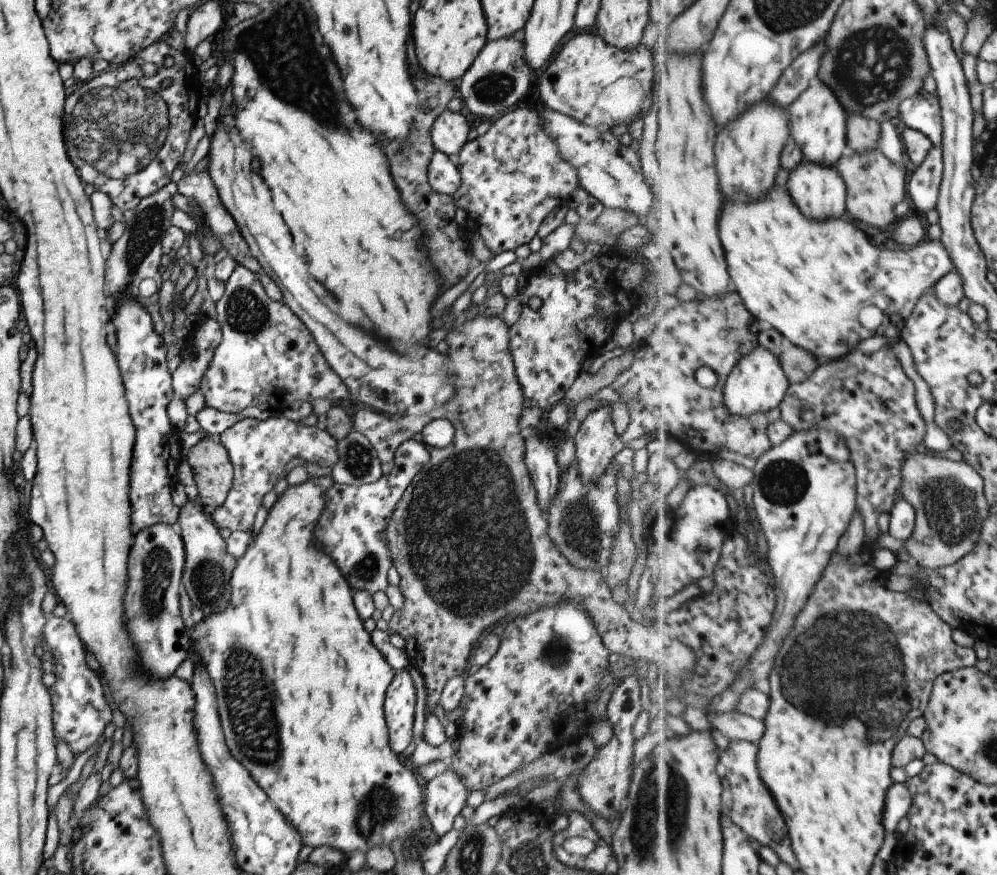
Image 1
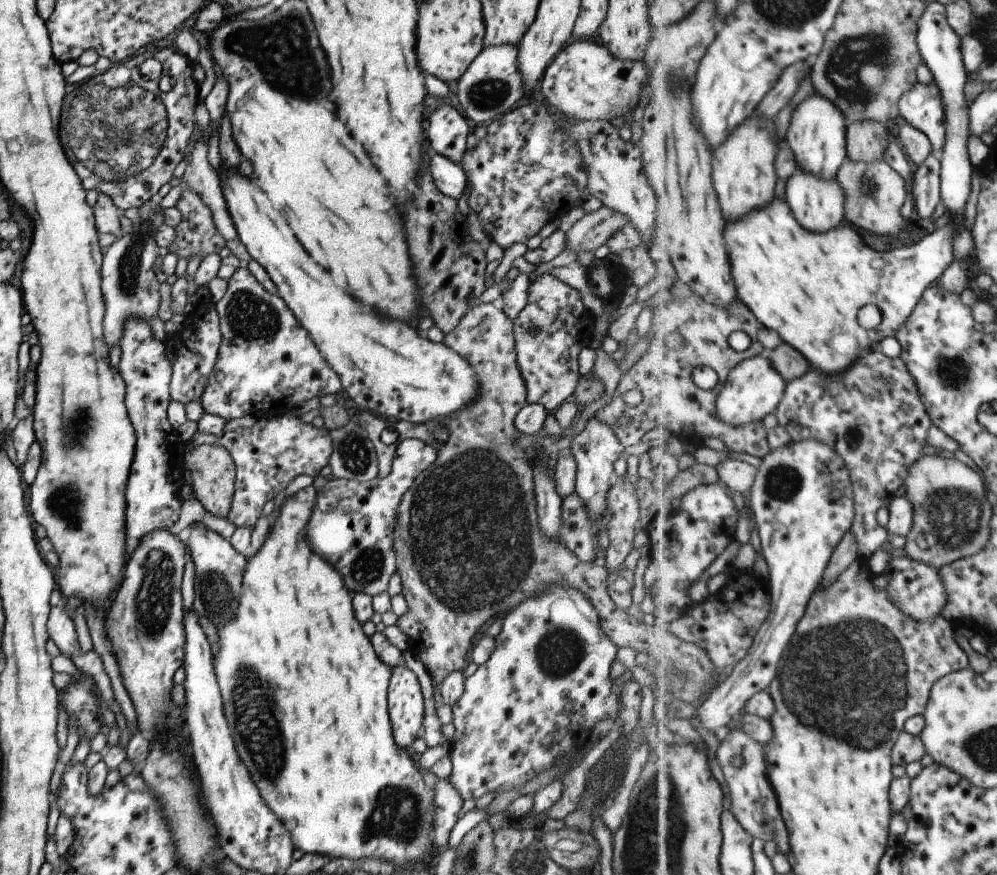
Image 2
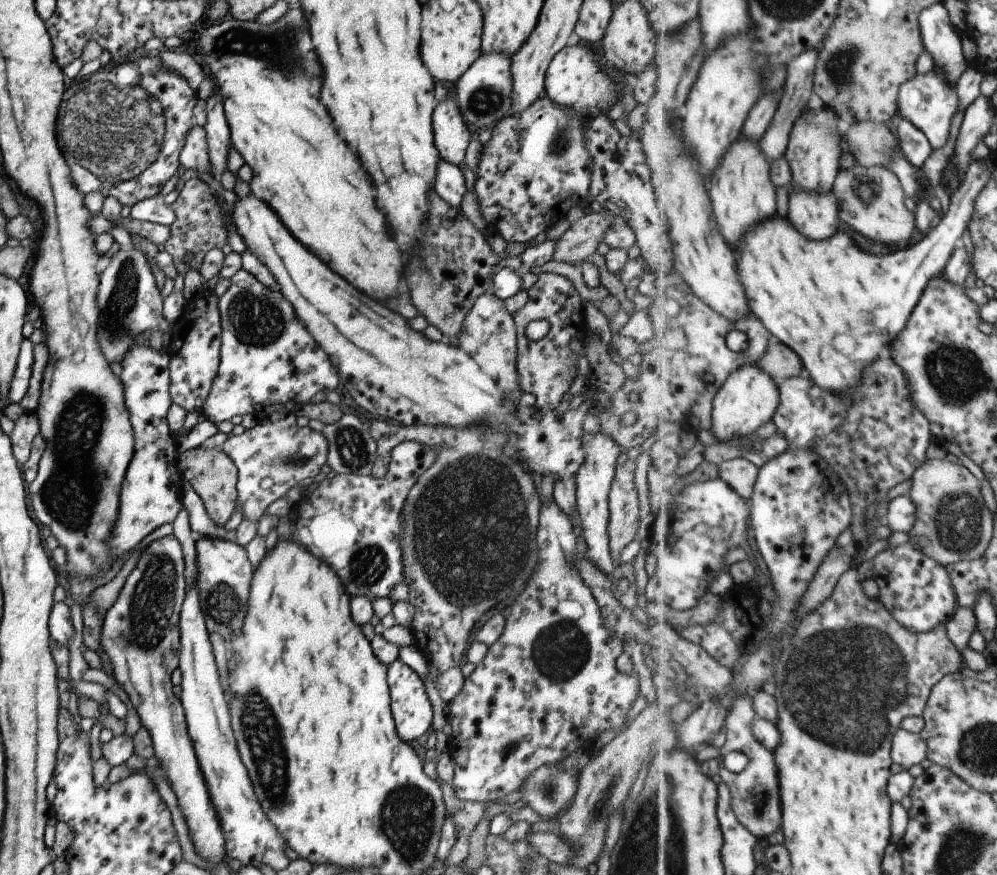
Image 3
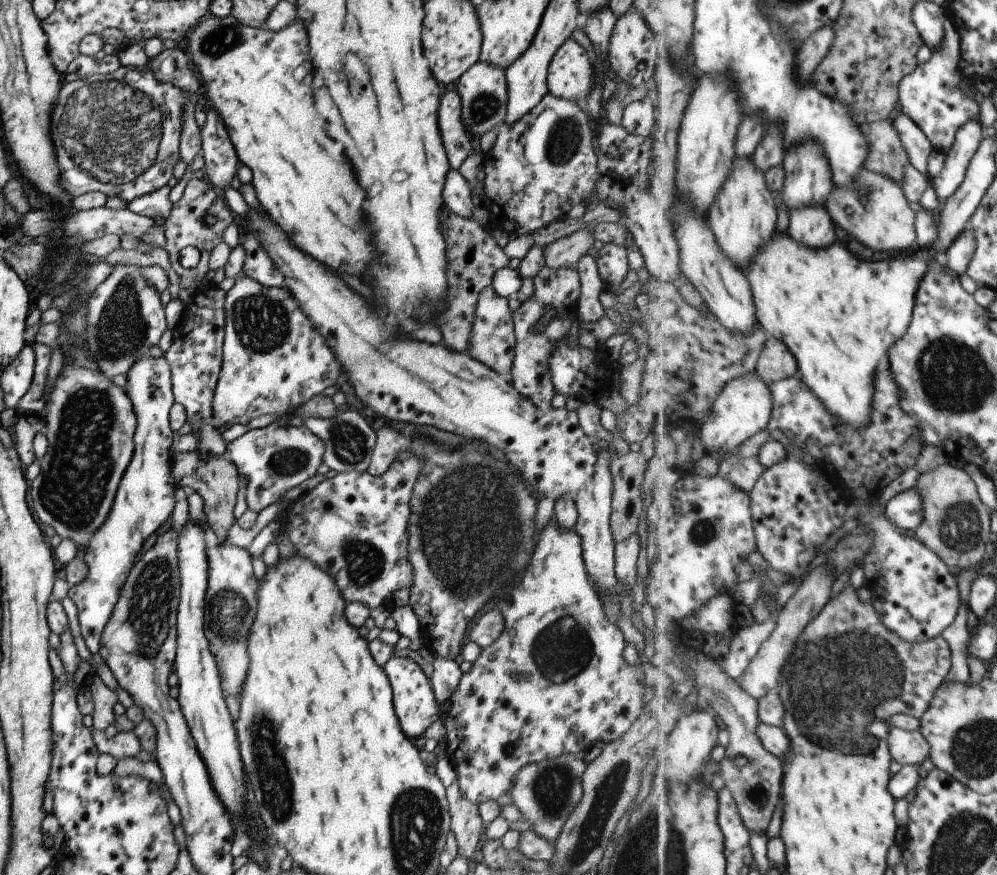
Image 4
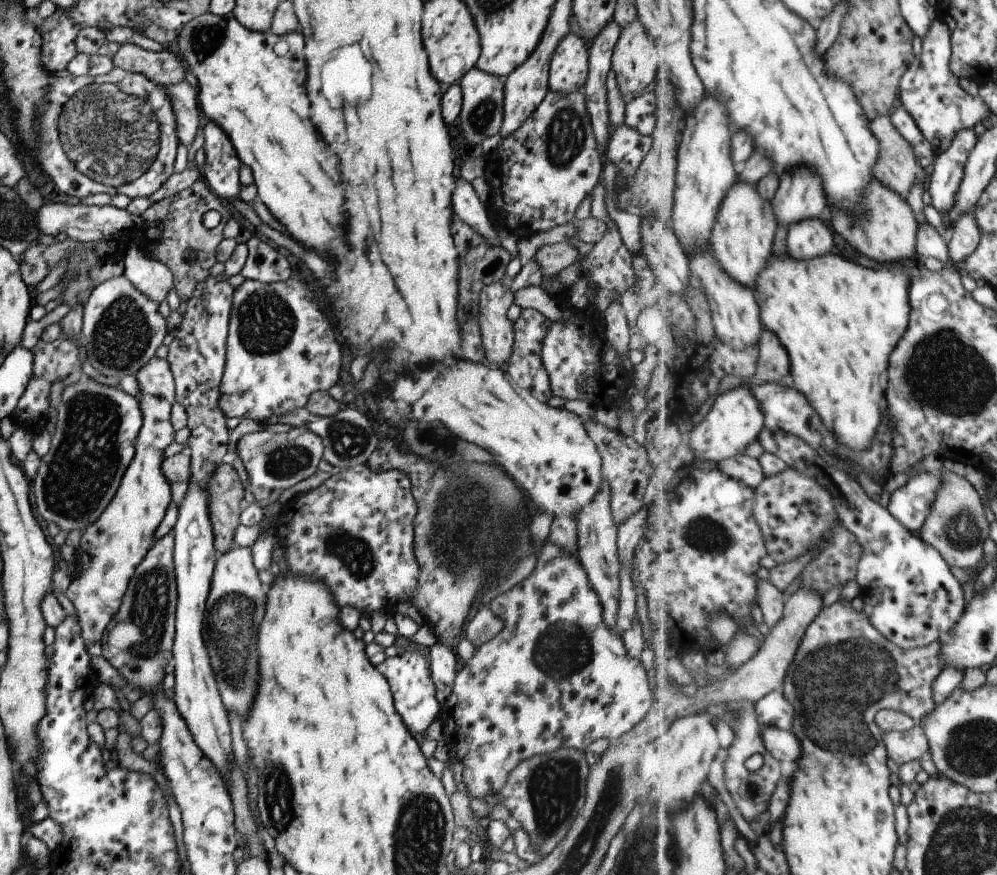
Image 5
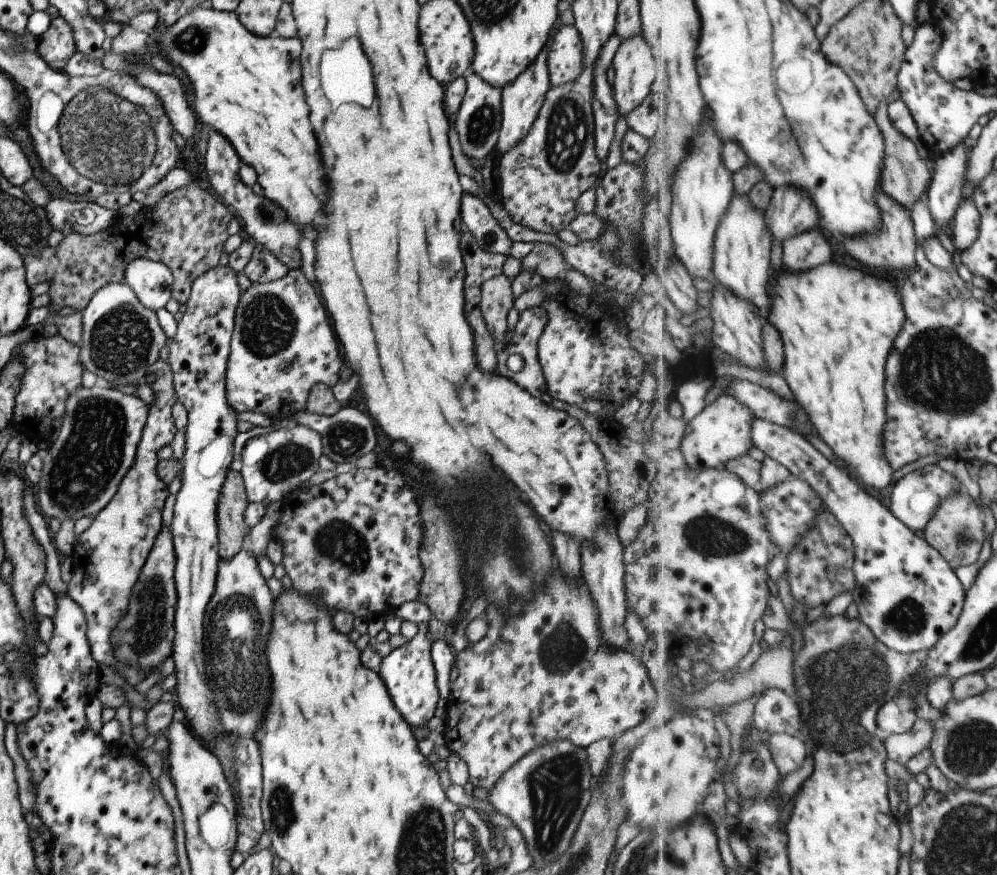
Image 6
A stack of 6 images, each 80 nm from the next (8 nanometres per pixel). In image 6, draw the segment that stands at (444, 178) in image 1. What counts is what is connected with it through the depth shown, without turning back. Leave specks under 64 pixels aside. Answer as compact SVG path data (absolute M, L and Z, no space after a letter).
M461 193L460 219L463 228L472 234L477 244L487 252L510 256L511 240L489 214L483 201L471 193Z

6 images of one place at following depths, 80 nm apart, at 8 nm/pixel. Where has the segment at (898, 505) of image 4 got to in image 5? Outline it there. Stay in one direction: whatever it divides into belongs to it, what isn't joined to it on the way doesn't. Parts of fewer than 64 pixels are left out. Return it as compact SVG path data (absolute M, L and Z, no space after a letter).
M939 472L919 473L893 492L885 502L889 512L910 531L917 532L924 526L933 510L937 491L942 485Z

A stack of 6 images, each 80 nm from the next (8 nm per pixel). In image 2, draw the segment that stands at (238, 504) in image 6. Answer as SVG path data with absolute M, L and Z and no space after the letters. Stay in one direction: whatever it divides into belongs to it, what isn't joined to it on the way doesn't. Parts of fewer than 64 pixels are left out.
M204 444L191 448L182 456L183 469L189 472L191 488L199 504L213 516L223 519L227 514L234 491L234 464L229 452L221 445Z

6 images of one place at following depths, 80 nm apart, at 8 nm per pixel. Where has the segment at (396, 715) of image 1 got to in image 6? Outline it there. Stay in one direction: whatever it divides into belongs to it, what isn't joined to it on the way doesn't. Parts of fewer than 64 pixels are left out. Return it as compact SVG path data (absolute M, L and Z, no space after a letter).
M420 624L415 636L407 644L393 649L381 659L377 672L394 707L413 730L421 728L435 714L439 699L434 668L430 661L430 643L425 625Z

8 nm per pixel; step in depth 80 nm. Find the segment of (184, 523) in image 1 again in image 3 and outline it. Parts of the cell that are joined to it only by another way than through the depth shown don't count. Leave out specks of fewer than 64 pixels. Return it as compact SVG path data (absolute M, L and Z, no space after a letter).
M197 537L196 549L196 586L198 587L199 606L208 632L217 632L226 642L228 634L240 629L248 607L247 595L252 567L247 561L245 549L233 541L213 537Z

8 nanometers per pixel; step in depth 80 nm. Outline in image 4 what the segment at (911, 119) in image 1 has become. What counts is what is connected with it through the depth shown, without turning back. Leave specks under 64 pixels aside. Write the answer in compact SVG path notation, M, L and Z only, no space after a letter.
M947 20L946 39L941 48L932 49L932 59L929 62L918 64L918 67L901 81L901 110L909 115L929 137L937 150L951 149L956 139L957 131L969 120L978 119L981 114L981 108L975 103L974 99L970 99L962 91L960 82L962 80L962 72L959 70L959 58L961 58L961 42L957 34L958 28Z

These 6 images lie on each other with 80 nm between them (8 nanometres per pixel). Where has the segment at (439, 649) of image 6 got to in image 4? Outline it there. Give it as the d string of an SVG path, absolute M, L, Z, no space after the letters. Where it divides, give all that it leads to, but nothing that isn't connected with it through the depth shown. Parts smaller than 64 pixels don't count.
M433 654L433 672L429 684L435 700L441 704L453 694L462 672L459 671L458 660L449 660Z

